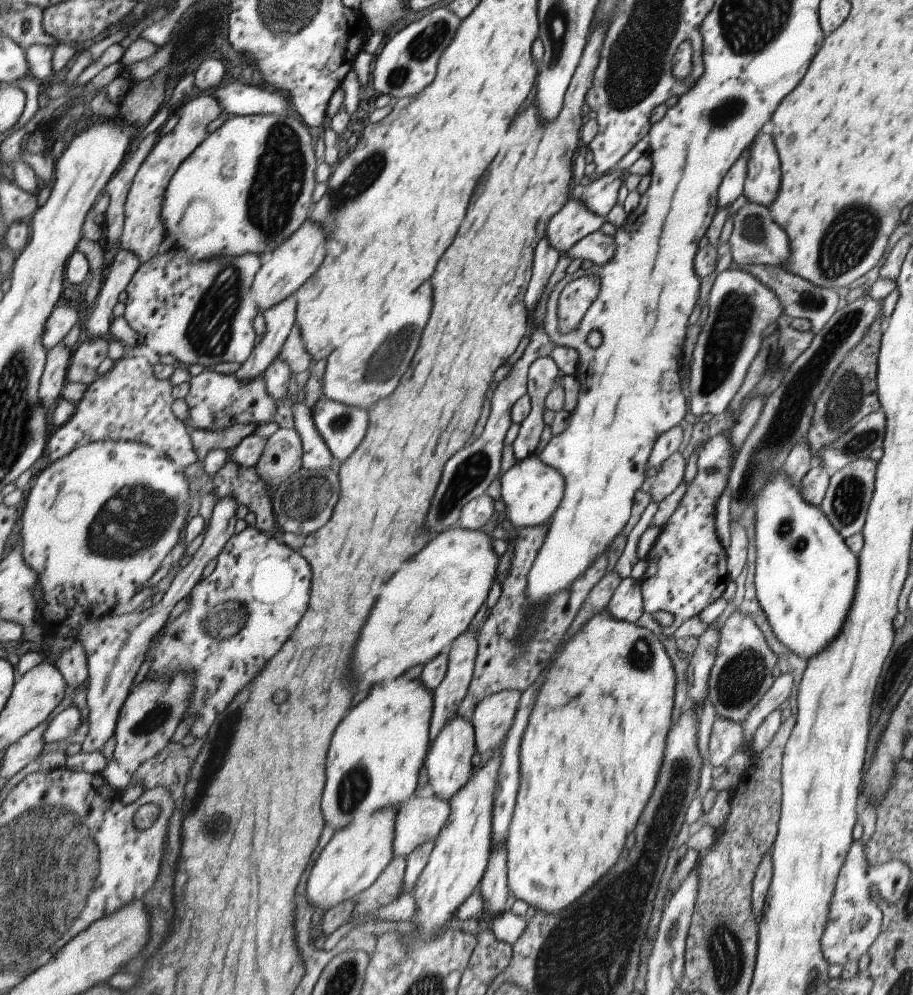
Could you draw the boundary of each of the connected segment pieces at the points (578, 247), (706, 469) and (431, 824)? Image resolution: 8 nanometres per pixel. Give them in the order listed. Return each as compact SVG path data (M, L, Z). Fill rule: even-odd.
M599 229L578 240L564 252L564 256L571 259L581 258L597 266L605 266L615 254L615 247L613 237L603 234L603 231Z
M729 430L705 442L696 458L695 476L687 484L679 506L661 526L661 532L647 556L643 556L645 572L640 580L642 611L636 623L656 636L671 637L682 622L698 616L705 606L717 600L730 581L726 571L726 552L715 535L714 514L715 503L727 488L732 460ZM655 612L671 614L671 625L661 627L653 618Z
M413 795L408 801L401 803L395 814L395 832L393 832L393 846L391 846L393 857L406 856L420 844L428 840L434 841L443 824L447 824L447 818L449 818L449 802L435 795L423 796L423 798Z

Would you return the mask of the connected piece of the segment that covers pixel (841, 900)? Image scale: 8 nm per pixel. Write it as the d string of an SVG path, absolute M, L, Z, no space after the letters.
M852 841L849 852L843 860L843 866L839 870L839 876L835 882L835 892L829 900L827 924L825 924L825 930L819 940L821 954L827 963L842 965L858 961L873 944L875 937L879 936L882 915L869 894L871 884L869 867L861 842Z

